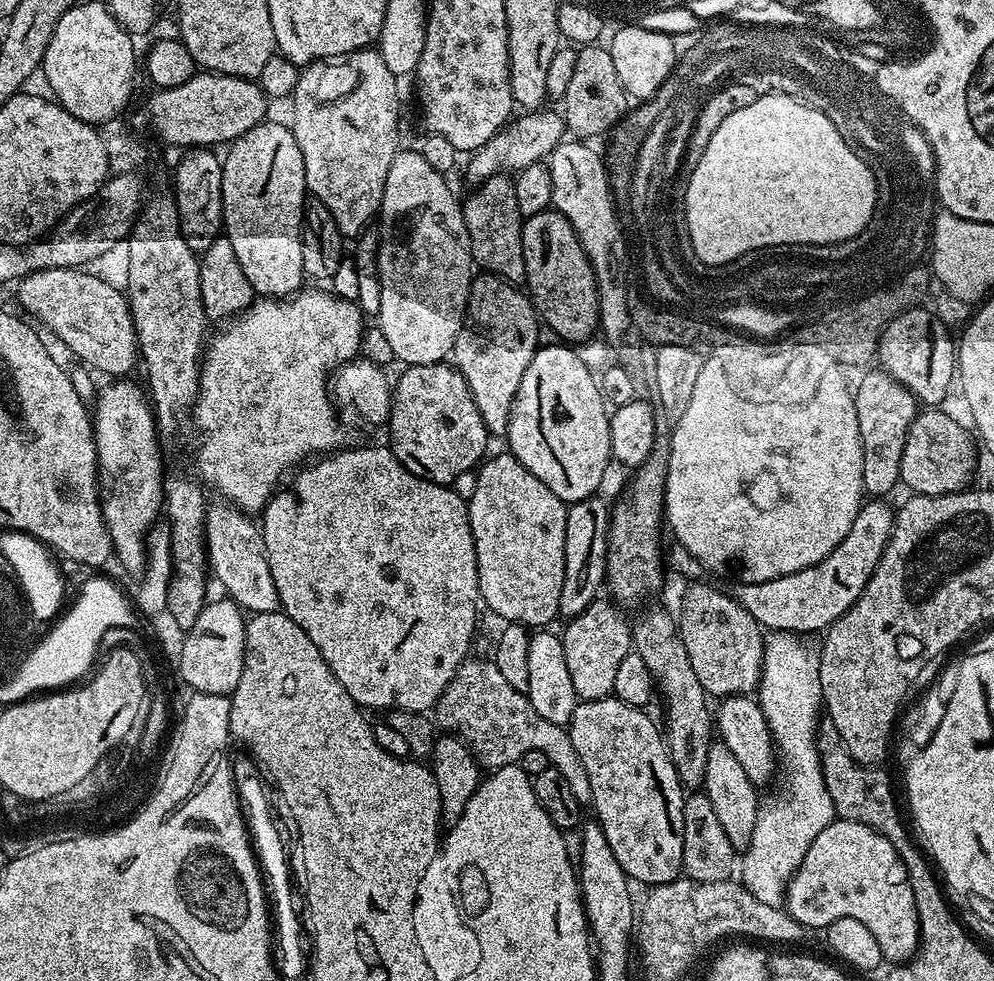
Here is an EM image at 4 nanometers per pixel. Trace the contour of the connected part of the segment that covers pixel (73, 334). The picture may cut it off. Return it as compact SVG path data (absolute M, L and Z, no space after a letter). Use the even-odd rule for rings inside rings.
M43 268L19 281L16 296L29 312L27 315L37 325L45 324L82 363L109 372L112 378L127 377L128 371L138 364L136 327L127 295L88 271L92 270Z

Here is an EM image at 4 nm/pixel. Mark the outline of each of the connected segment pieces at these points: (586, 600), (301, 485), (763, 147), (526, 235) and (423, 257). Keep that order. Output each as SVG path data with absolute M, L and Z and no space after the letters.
M599 495L568 505L566 518L566 570L562 578L562 595L558 597L560 616L571 618L582 614L601 595L606 584L604 571L608 561L608 521L610 504Z
M348 446L312 462L317 464L309 463L301 467L295 473L297 476L293 478L292 485L273 492L267 506L262 509L264 520L262 519L260 524L260 533L266 542L266 562L270 562L270 574L274 577L274 586L278 586L282 611L290 618L294 618L294 622L298 622L302 630L306 630L310 642L318 646L318 654L326 658L326 666L330 666L334 678L338 678L338 682L346 686L346 694L350 694L350 698L354 698L354 702L364 710L384 708L383 710L397 712L427 713L435 709L438 698L471 653L468 651L472 648L472 635L476 632L476 604L478 608L481 603L474 534L470 530L468 501L463 495L460 497L455 492L455 487L435 484L426 478L416 476L410 470L406 470L402 462L398 462L391 447L383 447Z
M763 96L758 98L758 102L750 102L750 106L742 106L742 110L734 110L734 114L730 114L730 118L726 118L726 122L714 130L710 142L706 142L706 150L702 150L702 158L698 158L698 166L694 166L690 174L684 205L694 254L706 264L724 264L755 248L772 248L775 244L821 245L825 240L836 240L836 236L848 236L848 232L856 232L856 228L868 220L868 212L872 212L872 176L868 176L868 167L860 164L860 159L852 156L850 149L844 148L845 144L842 134L838 134L834 122L830 122L826 114L794 97Z
M555 210L529 216L524 220L522 250L526 258L526 292L539 319L547 327L549 324L560 335L557 337L561 341L587 341L597 331L600 322L599 294L591 262L574 226L570 226L568 219Z
M397 151L394 162L390 162L390 174L386 174L386 190L382 190L378 216L388 224L394 223L399 216L412 216L412 233L401 244L379 245L377 272L382 297L379 298L376 320L399 363L406 366L430 365L441 363L449 357L460 333L474 279L474 261L464 210L461 201L456 201L451 186L444 181L447 180L445 173L428 165L420 151L404 151Z

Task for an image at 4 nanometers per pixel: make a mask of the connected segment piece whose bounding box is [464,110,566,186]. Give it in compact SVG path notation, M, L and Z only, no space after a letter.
M528 110L517 115L503 130L496 132L486 146L467 157L468 165L464 168L464 176L469 180L469 185L479 186L484 180L492 176L501 175L502 170L515 174L521 172L526 166L534 166L547 161L552 151L562 143L566 136L566 125L563 115L559 111Z

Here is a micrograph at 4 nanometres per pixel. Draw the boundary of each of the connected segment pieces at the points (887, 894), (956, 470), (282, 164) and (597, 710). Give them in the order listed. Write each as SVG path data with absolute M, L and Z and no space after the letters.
M835 819L806 850L802 866L792 875L786 889L786 911L805 928L828 929L838 918L858 918L882 950L888 962L907 962L920 947L920 915L914 902L912 887L908 885L908 871L894 846L882 834L862 822Z
M928 406L917 411L906 434L900 455L900 484L917 496L941 496L962 492L969 487L972 471L976 468L978 444L973 433L963 428L954 417L940 406Z
M272 119L246 130L223 153L222 232L234 246L253 293L260 298L287 298L306 284L300 237L306 199L304 163L291 127Z
M610 695L601 700L581 700L577 703L572 720L566 725L570 734L570 742L574 742L574 750L578 750L578 758L582 758L582 766L586 766L586 774L590 777L590 790L592 791L591 807L596 807L595 819L599 820L602 830L606 834L606 842L610 842L610 850L614 850L614 858L618 858L618 866L627 874L629 881L647 886L666 884L682 876L682 806L686 789L681 784L674 762L668 756L668 746L661 729L648 717L649 713L642 708L635 708L626 702L617 700Z

